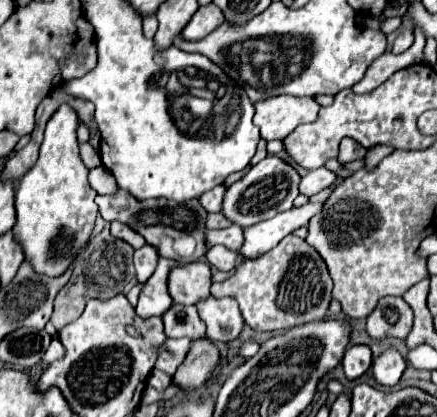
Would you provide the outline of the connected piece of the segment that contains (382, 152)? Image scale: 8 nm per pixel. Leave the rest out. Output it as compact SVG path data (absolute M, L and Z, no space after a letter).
M377 146L377 148L369 150L369 152L367 152L367 156L365 156L365 160L367 160L367 170L375 168L377 160L381 160L381 158L389 156L391 152L393 152L393 148L389 148L389 146Z

